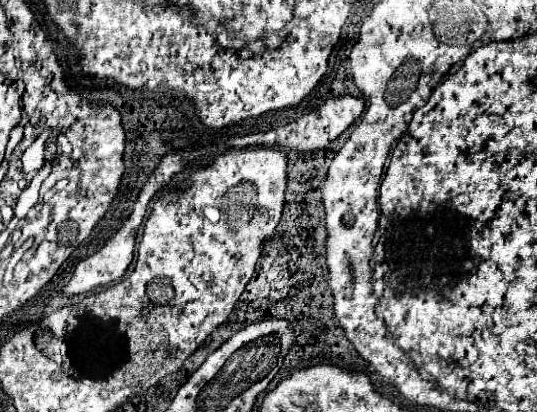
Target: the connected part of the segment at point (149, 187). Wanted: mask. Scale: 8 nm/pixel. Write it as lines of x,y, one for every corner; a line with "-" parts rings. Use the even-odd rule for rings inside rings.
148,178
148,181
144,187
140,189
140,193
138,193
138,201
136,201
136,205
134,205
134,209
132,209
130,217
126,219
126,223
124,223
124,225
114,233
114,237
112,237
112,239
108,239
108,241
106,241
106,245
104,245
98,253
90,255
88,259
84,259
84,261
80,261
80,263
78,263
78,267
76,267
76,271
74,271
72,281
70,281
70,283
66,285
66,289
64,289
64,293
66,293
66,295
80,295
80,293
86,293
86,291
90,291
90,289
94,289
94,287
108,285
108,283
112,283
112,281
122,279
122,275
126,273
128,265
132,263
134,241
136,241
136,233
138,233
140,223
142,223
142,219
144,219
146,207
148,207
148,203
150,203
152,195
154,195
154,193
156,193
156,191
161,187
162,184
158,183
154,178

